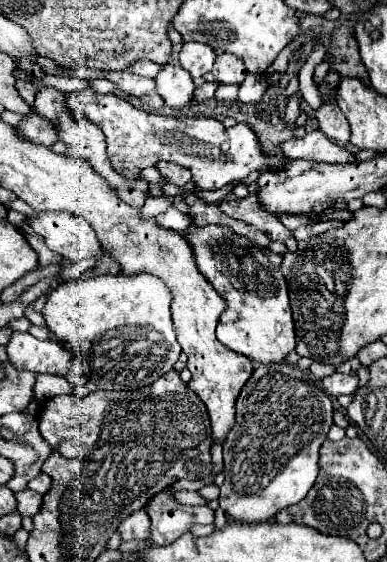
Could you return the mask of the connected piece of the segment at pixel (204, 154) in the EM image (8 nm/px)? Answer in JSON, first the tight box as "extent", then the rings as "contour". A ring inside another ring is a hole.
{"extent":[68,87,286,191],"contour":[[[92,87],[68,93],[68,109],[76,119],[88,119],[106,135],[106,151],[114,169],[136,179],[142,169],[156,161],[172,161],[192,171],[192,181],[202,191],[220,189],[236,179],[248,177],[256,169],[276,169],[286,157],[268,157],[260,151],[254,131],[246,123],[224,127],[218,119],[208,117],[164,117],[136,109],[128,99],[114,93],[96,93]]]}

